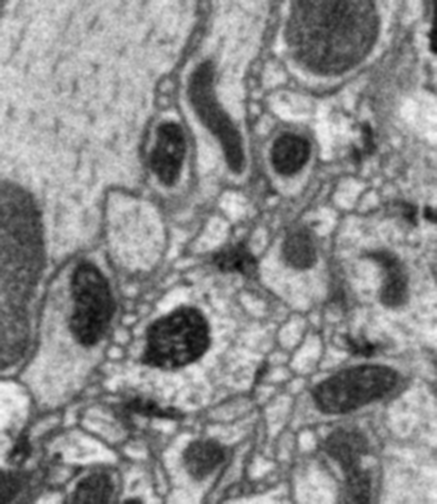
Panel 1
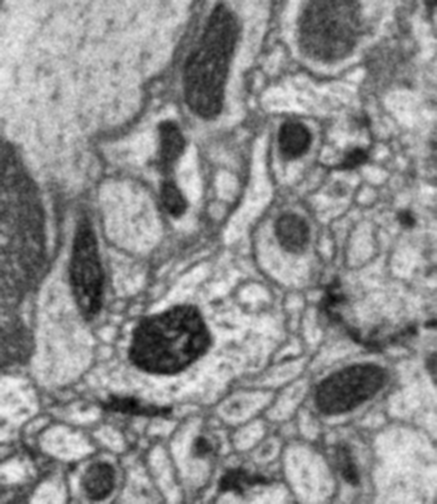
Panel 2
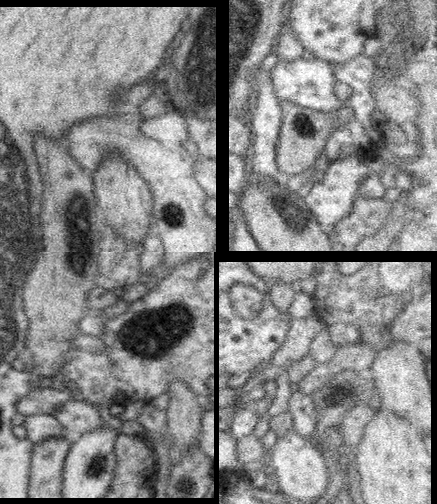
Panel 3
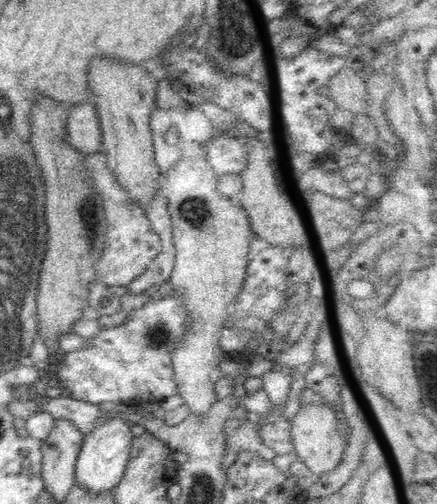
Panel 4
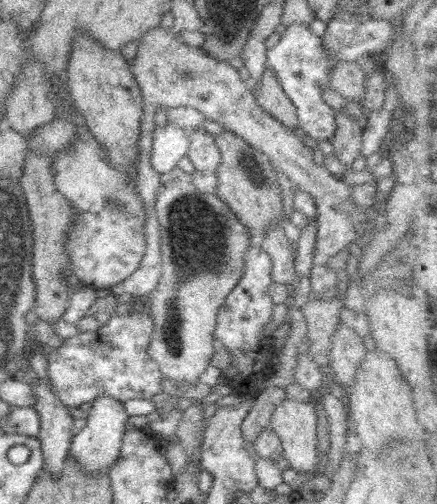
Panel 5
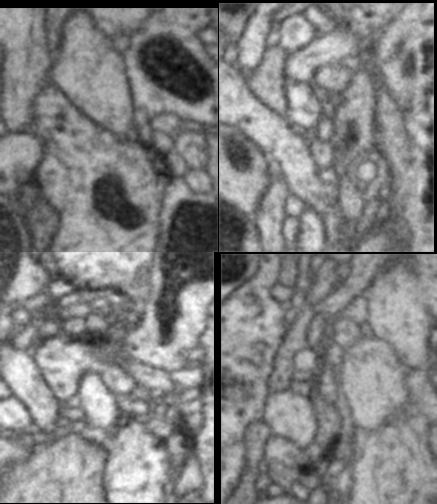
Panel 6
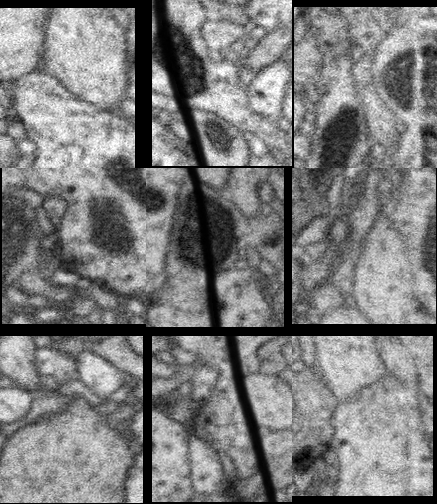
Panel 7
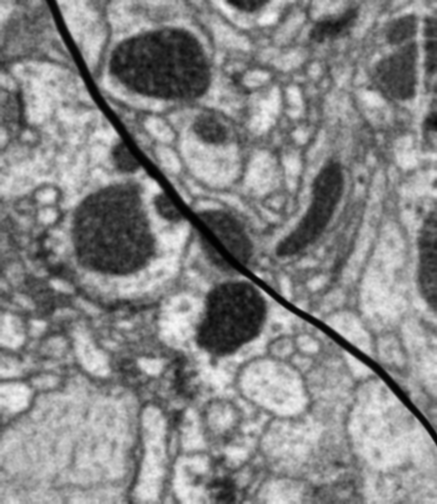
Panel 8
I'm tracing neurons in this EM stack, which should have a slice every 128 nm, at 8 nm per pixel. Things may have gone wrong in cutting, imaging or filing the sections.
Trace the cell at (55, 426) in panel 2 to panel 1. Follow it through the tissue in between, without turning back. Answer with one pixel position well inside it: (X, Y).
(74, 447)

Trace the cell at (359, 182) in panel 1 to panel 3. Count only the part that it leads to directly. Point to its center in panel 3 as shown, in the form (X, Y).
(332, 200)

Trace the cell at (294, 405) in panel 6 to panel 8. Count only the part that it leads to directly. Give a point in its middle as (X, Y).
(272, 384)

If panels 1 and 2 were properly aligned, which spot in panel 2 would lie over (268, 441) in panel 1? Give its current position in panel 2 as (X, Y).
(268, 441)

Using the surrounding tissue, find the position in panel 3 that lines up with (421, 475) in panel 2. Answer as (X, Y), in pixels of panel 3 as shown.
(415, 484)

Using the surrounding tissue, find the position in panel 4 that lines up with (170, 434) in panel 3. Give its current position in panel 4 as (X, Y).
(186, 437)

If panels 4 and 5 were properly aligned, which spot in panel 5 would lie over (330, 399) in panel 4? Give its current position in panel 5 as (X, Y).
(313, 404)

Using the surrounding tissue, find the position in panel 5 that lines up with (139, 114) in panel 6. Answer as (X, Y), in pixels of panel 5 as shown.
(140, 107)

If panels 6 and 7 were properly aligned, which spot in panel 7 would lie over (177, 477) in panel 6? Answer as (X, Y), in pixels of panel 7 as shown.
(204, 474)

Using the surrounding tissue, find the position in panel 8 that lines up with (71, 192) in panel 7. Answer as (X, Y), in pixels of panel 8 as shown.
(63, 201)

